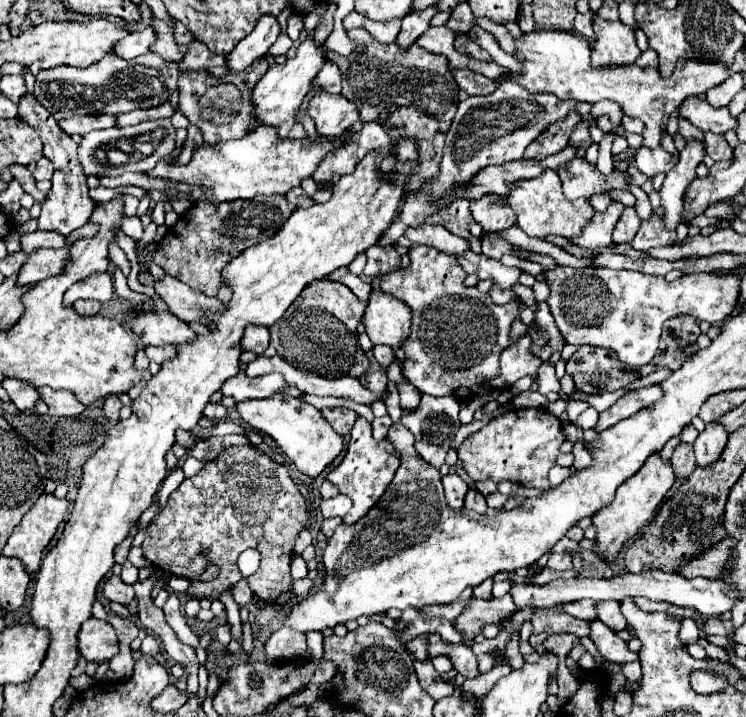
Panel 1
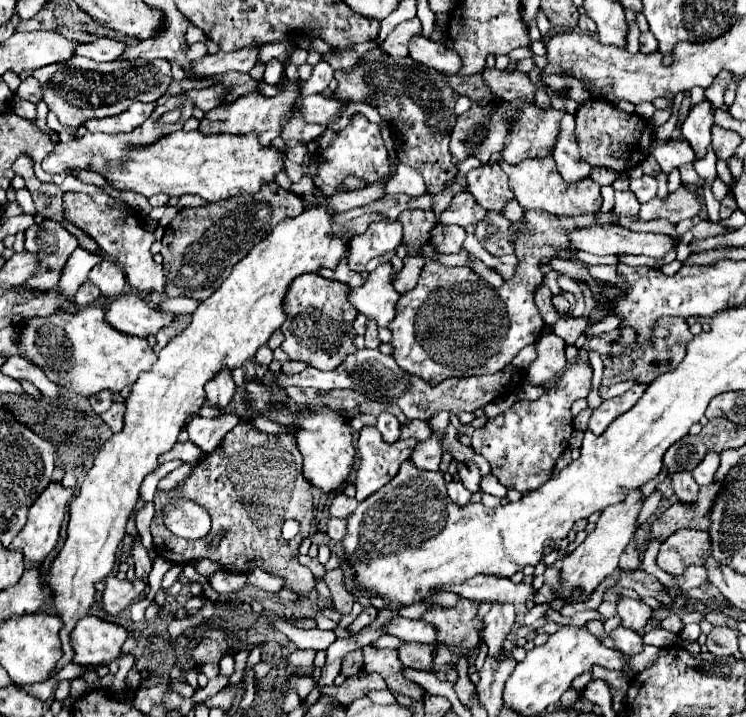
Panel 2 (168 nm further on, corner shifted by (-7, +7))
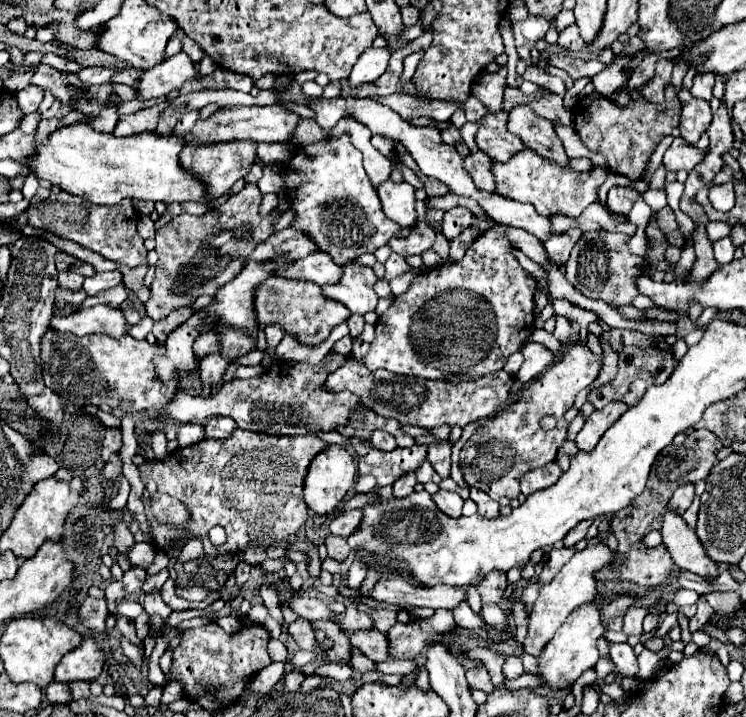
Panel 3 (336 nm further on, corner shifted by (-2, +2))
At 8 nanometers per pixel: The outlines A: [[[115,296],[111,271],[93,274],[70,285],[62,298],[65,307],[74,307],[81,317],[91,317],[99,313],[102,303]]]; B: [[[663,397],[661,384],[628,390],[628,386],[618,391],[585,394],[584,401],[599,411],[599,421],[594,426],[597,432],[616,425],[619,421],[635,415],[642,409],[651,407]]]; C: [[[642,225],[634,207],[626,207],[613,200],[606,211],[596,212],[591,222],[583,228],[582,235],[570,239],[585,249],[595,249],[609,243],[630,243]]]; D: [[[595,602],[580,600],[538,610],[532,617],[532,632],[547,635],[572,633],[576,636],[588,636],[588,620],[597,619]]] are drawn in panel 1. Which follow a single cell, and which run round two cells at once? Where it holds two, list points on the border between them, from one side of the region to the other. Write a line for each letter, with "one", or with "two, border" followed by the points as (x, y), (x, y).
A: two, border (99, 304), (94, 299), (79, 298), (72, 306)
B: two, border (628, 391), (614, 403), (600, 412)
C: two, border (626, 207), (612, 228), (612, 241)
D: two, border (561, 605), (561, 609), (564, 612), (587, 622)

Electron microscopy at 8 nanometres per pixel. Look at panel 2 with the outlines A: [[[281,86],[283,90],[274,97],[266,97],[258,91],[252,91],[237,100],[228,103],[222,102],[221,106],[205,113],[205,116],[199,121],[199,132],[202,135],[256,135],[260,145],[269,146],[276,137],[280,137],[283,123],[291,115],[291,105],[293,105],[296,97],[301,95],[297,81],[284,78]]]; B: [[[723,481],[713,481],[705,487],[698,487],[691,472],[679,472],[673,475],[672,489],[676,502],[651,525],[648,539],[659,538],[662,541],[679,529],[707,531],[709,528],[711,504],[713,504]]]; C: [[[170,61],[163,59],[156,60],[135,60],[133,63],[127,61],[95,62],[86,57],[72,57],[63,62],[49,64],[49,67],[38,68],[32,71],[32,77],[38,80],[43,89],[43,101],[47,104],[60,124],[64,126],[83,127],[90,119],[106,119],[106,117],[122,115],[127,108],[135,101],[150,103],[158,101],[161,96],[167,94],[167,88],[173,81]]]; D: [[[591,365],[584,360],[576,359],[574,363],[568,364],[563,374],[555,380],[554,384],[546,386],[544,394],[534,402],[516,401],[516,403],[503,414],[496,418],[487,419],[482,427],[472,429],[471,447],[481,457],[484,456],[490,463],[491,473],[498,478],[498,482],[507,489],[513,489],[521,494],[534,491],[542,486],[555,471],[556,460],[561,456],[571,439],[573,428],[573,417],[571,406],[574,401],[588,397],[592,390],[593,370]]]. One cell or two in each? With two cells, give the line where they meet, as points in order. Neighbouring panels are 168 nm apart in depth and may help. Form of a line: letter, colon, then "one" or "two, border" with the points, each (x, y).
A: one
B: two, border (699, 487), (696, 501), (691, 505), (684, 505), (676, 501)
C: one
D: one

